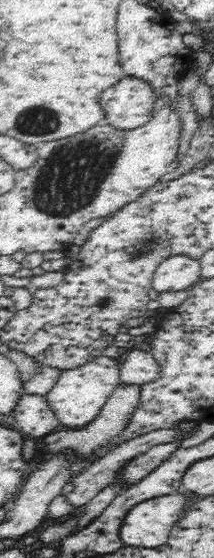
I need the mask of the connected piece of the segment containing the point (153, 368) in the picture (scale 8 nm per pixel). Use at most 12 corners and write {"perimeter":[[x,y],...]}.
{"perimeter":[[129,349],[119,358],[119,385],[161,375],[153,354]]}

